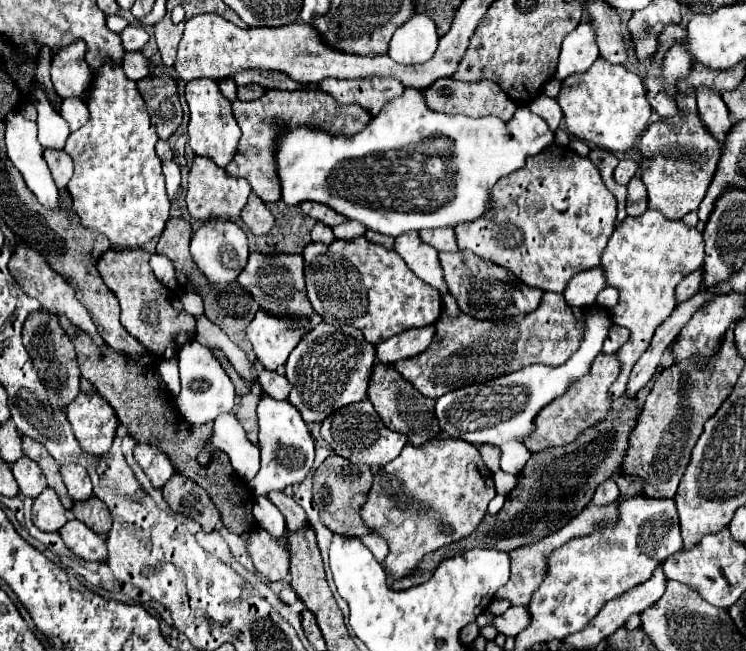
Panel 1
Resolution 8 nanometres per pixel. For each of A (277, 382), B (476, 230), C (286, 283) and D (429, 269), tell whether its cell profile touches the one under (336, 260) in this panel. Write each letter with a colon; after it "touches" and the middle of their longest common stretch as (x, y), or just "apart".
A: apart
B: apart
C: touches (305, 288)
D: touches (415, 272)

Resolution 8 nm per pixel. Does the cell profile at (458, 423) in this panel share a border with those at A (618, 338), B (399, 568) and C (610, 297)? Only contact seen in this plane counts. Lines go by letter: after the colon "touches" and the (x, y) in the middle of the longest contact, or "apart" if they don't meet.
A: touches (606, 337)
B: touches (465, 440)
C: touches (603, 306)

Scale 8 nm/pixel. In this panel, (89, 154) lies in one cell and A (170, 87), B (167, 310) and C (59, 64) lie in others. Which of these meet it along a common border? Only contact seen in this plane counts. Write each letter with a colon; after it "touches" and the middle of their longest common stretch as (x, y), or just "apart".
A: touches (147, 110)
B: touches (129, 247)
C: touches (88, 83)

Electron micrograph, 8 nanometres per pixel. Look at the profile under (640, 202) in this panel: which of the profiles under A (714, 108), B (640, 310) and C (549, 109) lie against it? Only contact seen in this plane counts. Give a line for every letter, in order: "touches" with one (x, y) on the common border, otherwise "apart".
A: apart
B: touches (638, 215)
C: apart

